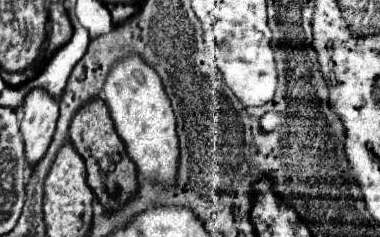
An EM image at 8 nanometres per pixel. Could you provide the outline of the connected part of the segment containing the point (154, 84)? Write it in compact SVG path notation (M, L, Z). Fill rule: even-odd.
M135 52L113 62L105 86L103 100L115 122L119 138L125 142L129 158L137 164L137 170L155 182L173 184L179 158L179 142L175 134L175 114L167 92L163 90L161 78L151 70L151 66Z

